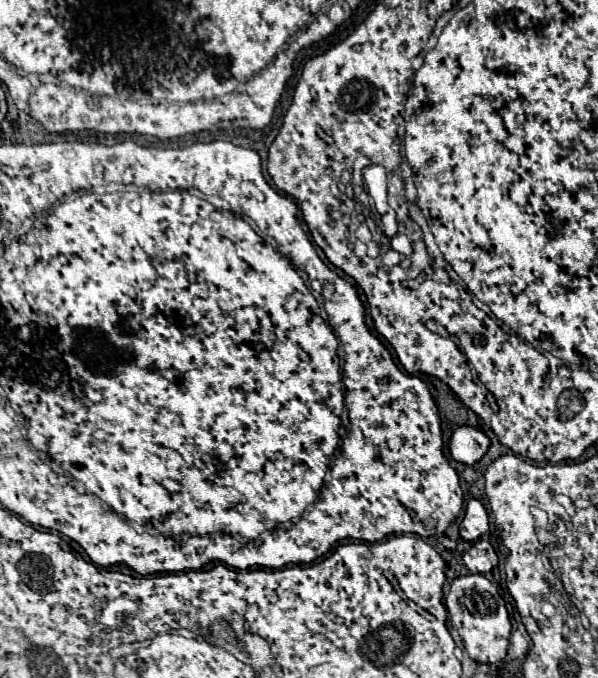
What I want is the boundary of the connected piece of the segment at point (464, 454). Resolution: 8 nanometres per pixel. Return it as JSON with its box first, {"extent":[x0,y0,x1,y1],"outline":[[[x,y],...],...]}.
{"extent":[448,426,490,464],"outline":[[[472,426],[456,428],[448,442],[450,456],[462,464],[478,462],[486,454],[488,446],[490,446],[490,438],[482,430],[476,430]]]}

